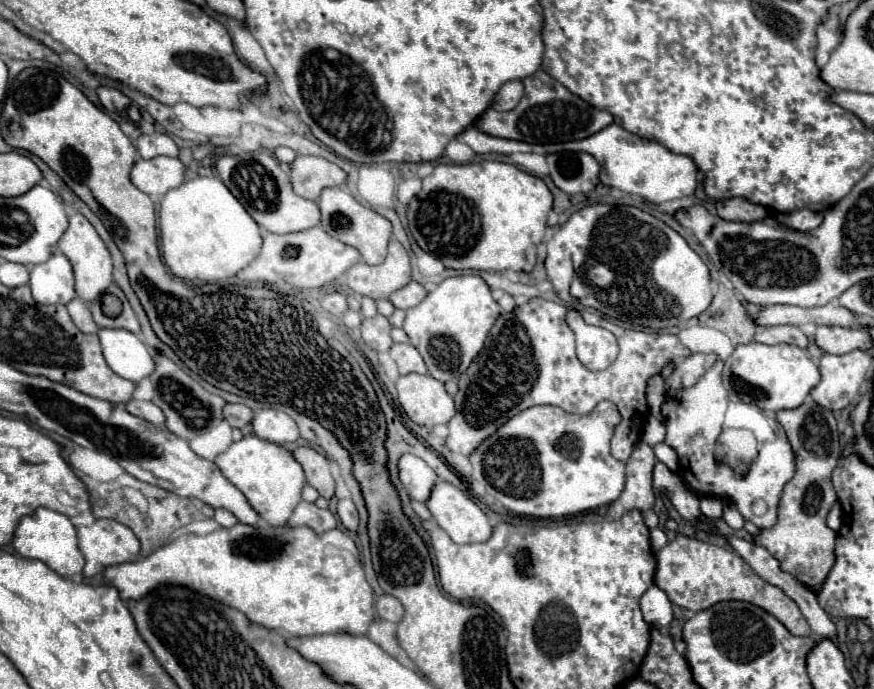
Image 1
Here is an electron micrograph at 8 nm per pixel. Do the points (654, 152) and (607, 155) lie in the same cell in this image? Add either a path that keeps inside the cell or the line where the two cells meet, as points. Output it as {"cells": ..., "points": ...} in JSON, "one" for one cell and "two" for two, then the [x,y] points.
{"cells":"one","points":[[630,155]]}

